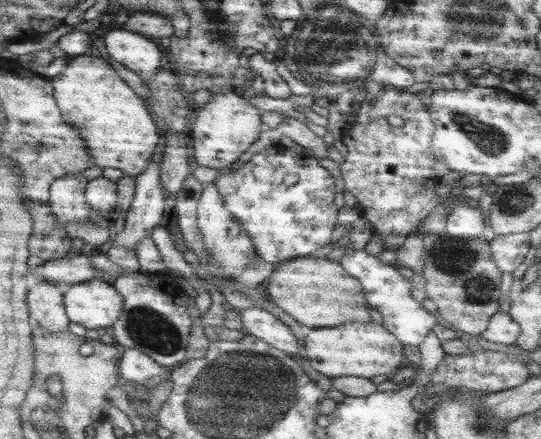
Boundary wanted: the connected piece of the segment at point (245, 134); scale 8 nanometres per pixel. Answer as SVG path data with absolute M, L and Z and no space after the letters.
M232 86L221 88L222 91L218 93L212 90L211 99L204 107L198 109L196 122L188 126L194 147L191 157L194 167L208 167L218 172L239 162L241 155L257 141L264 129L260 110L241 94L237 94Z

